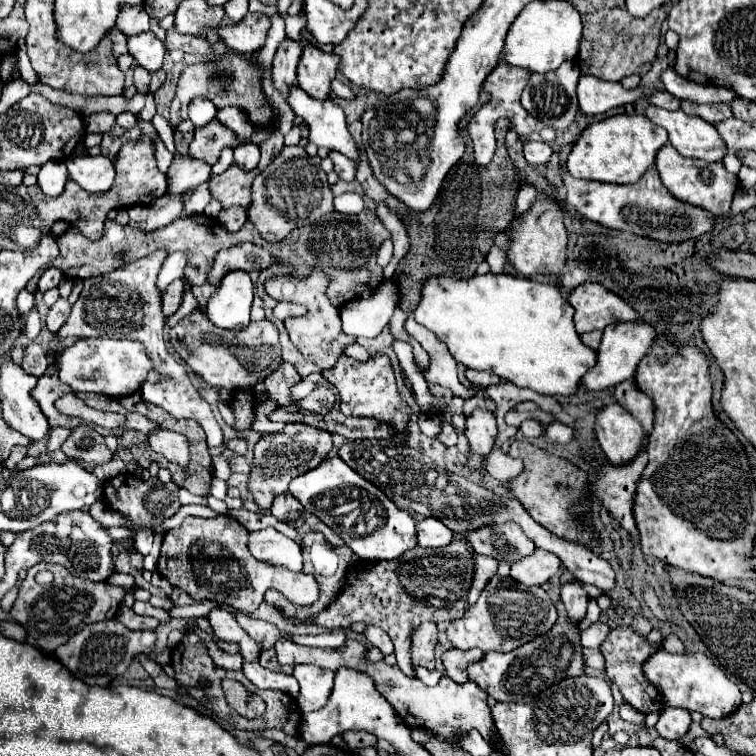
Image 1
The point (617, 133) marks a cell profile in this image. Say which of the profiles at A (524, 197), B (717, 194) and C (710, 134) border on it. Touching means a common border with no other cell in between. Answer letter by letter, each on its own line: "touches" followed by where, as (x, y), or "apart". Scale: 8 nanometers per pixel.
A: apart
B: touches (657, 152)
C: touches (658, 126)

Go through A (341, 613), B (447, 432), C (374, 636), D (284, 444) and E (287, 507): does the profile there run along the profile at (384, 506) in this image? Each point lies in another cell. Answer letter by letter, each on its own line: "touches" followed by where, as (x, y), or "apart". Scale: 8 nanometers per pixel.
A: touches (389, 559)
B: apart
C: apart
D: touches (306, 472)
E: touches (298, 500)

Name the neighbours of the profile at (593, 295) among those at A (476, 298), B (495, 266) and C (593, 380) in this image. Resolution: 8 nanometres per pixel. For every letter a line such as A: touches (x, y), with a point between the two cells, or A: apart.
A: touches (573, 315)
B: apart
C: touches (618, 320)

